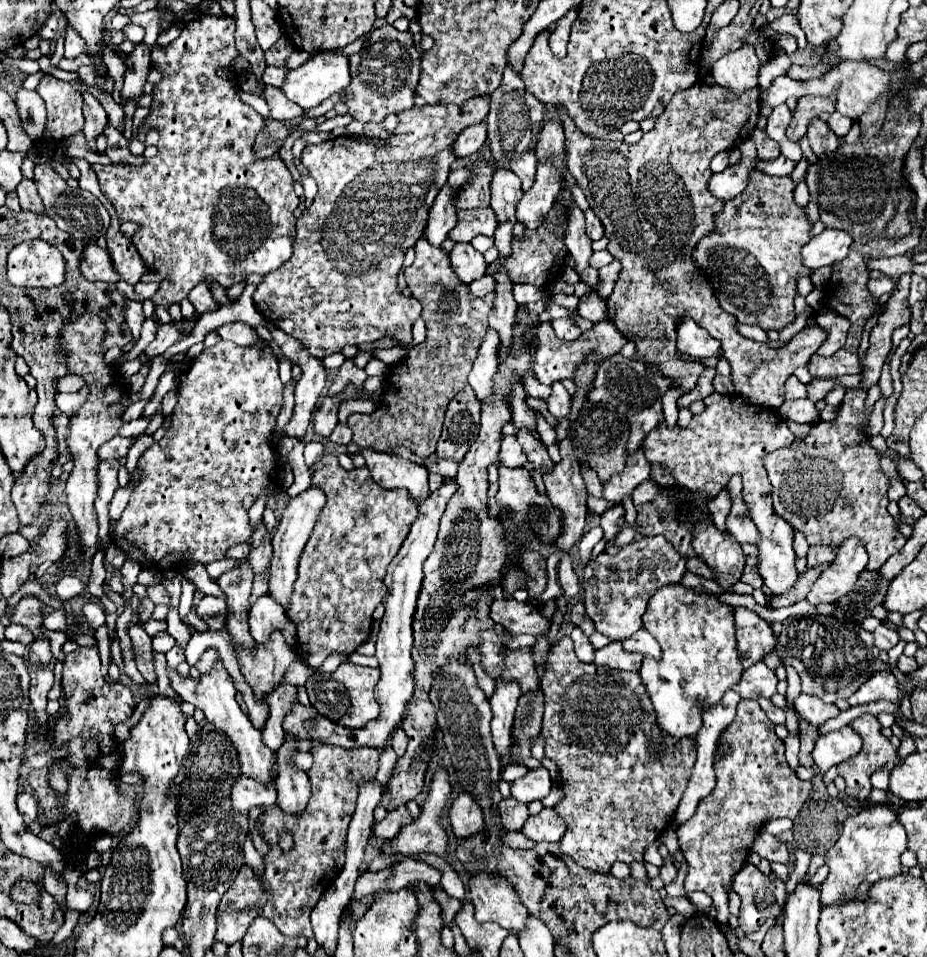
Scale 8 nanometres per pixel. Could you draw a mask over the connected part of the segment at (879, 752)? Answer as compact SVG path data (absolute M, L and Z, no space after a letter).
M863 715L863 717L851 721L849 727L861 735L863 747L861 747L859 755L841 763L837 767L837 773L847 783L845 793L855 799L861 799L861 797L869 795L869 791L871 791L869 779L877 769L891 771L903 759L897 755L897 749L889 743L889 739L885 739L881 735L877 717Z

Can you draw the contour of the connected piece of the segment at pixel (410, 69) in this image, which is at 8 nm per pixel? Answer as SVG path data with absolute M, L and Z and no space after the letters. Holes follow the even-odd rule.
M381 25L369 31L363 39L363 47L359 53L349 57L349 71L351 71L351 85L343 89L345 97L343 103L347 105L347 113L361 121L377 121L381 123L385 115L399 113L411 109L415 87L421 75L421 55L415 49L413 35L409 31L397 31L393 25ZM369 61L373 69L369 69ZM387 85L387 93L383 89Z

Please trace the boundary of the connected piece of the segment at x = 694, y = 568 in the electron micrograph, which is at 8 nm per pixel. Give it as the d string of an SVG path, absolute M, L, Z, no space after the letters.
M691 557L691 559L687 559L687 571L691 571L691 573L697 573L697 575L701 575L701 577L705 577L705 579L713 579L715 575L711 573L711 569L699 559L695 559L695 557Z

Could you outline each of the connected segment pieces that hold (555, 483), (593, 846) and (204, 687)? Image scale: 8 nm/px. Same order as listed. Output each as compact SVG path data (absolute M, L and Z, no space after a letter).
M563 439L559 443L559 451L561 451L561 463L553 467L551 473L543 475L543 483L547 489L549 499L563 511L563 535L557 539L557 547L561 549L571 549L575 545L575 541L583 535L583 527L585 527L585 517L587 517L587 489L583 483L583 477L579 473L579 463L575 459L573 447L571 447L571 439Z
M561 637L551 647L541 689L545 693L541 727L545 757L557 763L563 785L563 799L555 805L555 811L567 823L567 833L559 843L561 851L579 865L599 873L607 873L615 861L643 861L645 847L673 823L675 809L687 787L687 777L695 765L695 739L671 739L671 735L657 727L657 715L641 677L629 671L581 663L569 637Z
M219 659L213 667L213 671L209 675L201 675L199 679L181 679L173 669L169 669L171 675L171 687L175 689L177 695L181 695L183 701L189 701L191 705L195 705L197 709L201 709L205 713L205 719L211 721L211 725L215 725L219 731L223 731L235 745L237 755L239 755L239 765L241 765L241 773L259 779L261 783L269 781L269 771L273 767L273 751L269 747L265 747L265 743L261 741L261 731L255 729L249 721L249 717L239 709L237 701L235 701L235 685L231 675L227 673L227 669L223 667L223 661Z

